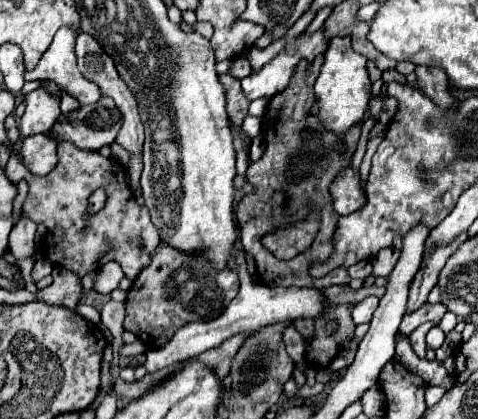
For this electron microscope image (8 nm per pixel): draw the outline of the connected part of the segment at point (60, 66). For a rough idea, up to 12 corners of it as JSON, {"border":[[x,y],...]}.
{"border":[[60,28],[26,80],[52,80],[81,105],[98,86],[76,66],[76,28]]}

